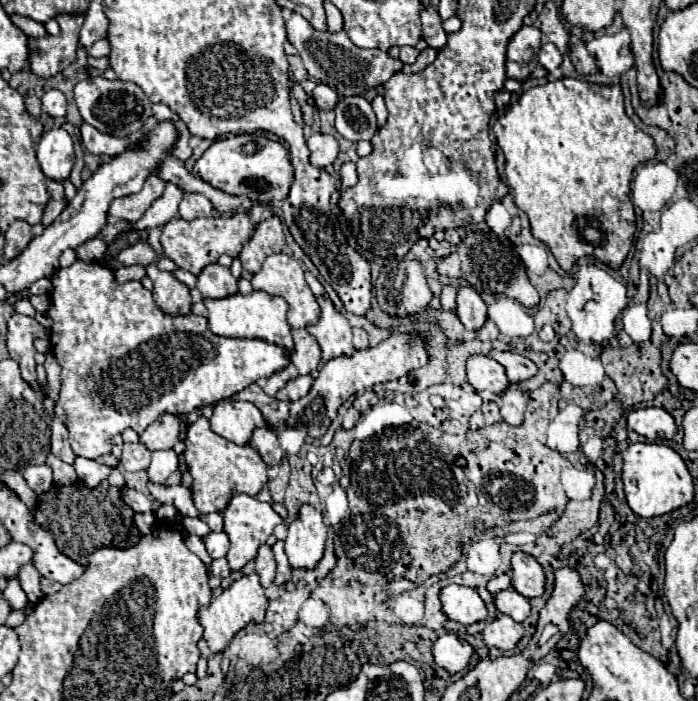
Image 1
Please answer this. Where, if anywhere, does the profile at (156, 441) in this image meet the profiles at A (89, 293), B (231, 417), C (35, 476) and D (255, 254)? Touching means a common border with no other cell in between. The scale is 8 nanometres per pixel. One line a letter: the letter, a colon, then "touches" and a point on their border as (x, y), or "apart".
A: touches (159, 417)
B: apart
C: apart
D: apart

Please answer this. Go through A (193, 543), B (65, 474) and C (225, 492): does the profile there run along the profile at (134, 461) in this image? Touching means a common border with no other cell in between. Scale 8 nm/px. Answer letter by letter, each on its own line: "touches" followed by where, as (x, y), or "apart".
A: apart
B: apart
C: apart

